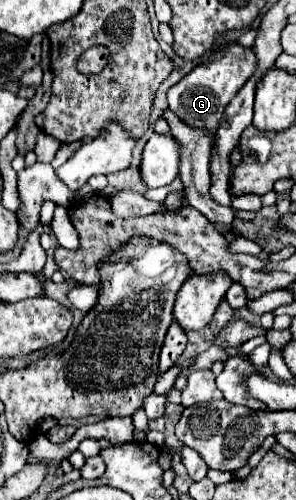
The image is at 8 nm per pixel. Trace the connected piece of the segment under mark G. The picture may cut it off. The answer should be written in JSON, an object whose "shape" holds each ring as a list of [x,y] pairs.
{"shape":[[[233,43],[231,47],[221,47],[211,53],[209,59],[205,59],[201,65],[197,65],[189,75],[185,75],[177,85],[173,85],[169,95],[169,109],[189,127],[201,129],[213,135],[213,147],[217,139],[217,129],[221,123],[221,117],[225,113],[225,107],[235,97],[235,93],[245,85],[245,81],[255,71],[255,53],[243,49],[241,45]]]}

